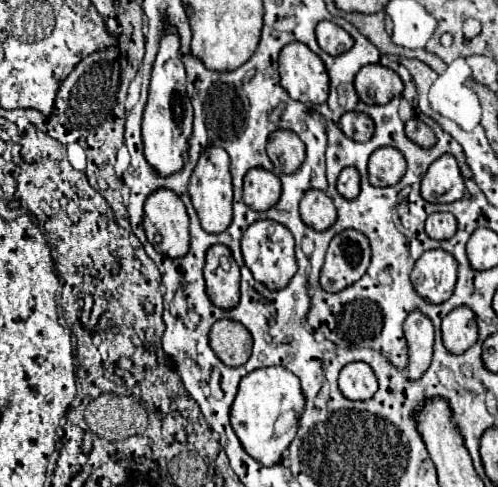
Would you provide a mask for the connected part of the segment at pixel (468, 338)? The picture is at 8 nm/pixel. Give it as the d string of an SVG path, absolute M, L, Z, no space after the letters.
M467 305L455 307L443 319L441 331L443 331L443 345L451 353L459 355L459 353L467 351L477 341L477 335L479 335L475 313Z

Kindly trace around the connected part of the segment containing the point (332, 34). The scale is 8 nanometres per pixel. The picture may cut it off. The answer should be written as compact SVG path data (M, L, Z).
M321 21L317 25L317 41L329 55L341 55L353 47L353 37L333 21Z

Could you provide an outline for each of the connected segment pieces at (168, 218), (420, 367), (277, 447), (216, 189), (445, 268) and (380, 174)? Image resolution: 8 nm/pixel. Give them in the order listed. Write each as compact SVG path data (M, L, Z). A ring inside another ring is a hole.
M159 189L145 199L143 227L159 253L175 259L189 251L189 217L173 191ZM155 233L161 233L161 243L155 243Z
M411 311L403 323L405 339L409 343L409 365L407 375L409 379L419 379L433 357L433 339L435 339L435 327L429 317L425 317L421 311Z
M263 367L257 371L251 371L241 379L239 393L235 397L235 403L231 407L231 427L237 433L243 449L255 457L265 467L271 467L281 461L283 451L289 447L289 443L295 437L295 431L299 427L299 415L303 413L303 391L299 377L287 371L285 367ZM291 413L291 427L283 433L277 433L275 423L281 415Z
M209 145L201 151L197 167L193 169L191 177L189 177L189 187L187 193L193 201L193 207L199 215L201 227L207 233L221 233L231 225L233 219L233 211L231 211L231 201L233 201L233 187L231 187L231 173L229 173L229 155L223 147L217 145Z
M445 249L425 251L411 273L415 289L431 303L443 303L451 297L457 281L457 261Z
M381 147L369 159L369 181L375 187L395 185L405 175L405 157L395 147Z

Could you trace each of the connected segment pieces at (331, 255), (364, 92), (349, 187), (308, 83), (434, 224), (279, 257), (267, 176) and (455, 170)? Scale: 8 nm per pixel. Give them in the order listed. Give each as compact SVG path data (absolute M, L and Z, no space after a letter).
M355 229L337 233L327 249L325 265L321 269L321 287L325 291L341 291L363 277L369 267L371 247L369 239Z
M373 63L357 73L355 89L367 105L383 105L403 93L403 81L393 69Z
M345 167L339 173L337 191L347 199L355 199L359 195L359 171L355 167Z
M289 43L279 55L281 85L291 99L303 103L325 103L329 95L329 75L325 63L303 43Z
M431 213L425 221L425 233L431 239L451 239L457 231L457 219L451 213Z
M259 219L253 225L249 225L241 239L241 251L243 251L245 265L251 269L253 277L265 283L269 289L283 289L291 281L291 277L297 273L293 235L285 225L277 221Z
M253 167L245 175L243 183L243 201L255 211L267 211L281 197L281 181L275 173Z
M441 155L431 163L427 175L421 183L423 199L431 203L451 203L461 199L465 193L465 179L459 171L457 159L453 155Z

